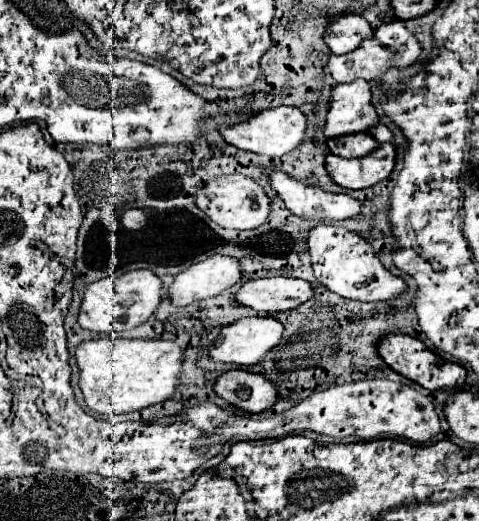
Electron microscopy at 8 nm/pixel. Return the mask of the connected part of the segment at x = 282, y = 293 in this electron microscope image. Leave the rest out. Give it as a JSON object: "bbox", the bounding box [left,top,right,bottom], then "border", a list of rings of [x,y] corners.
{"bbox":[237,277,315,311],"border":[[[269,277],[245,283],[237,293],[237,303],[255,311],[289,311],[315,297],[315,287],[305,279]]]}

